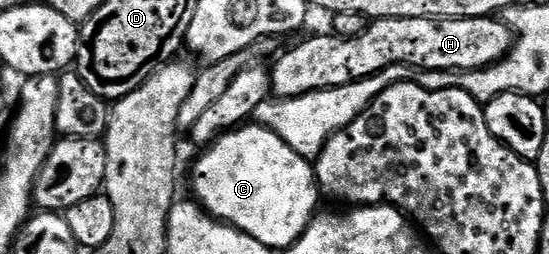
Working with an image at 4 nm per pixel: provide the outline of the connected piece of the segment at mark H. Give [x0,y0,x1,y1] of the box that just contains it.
[271,18,513,99]

